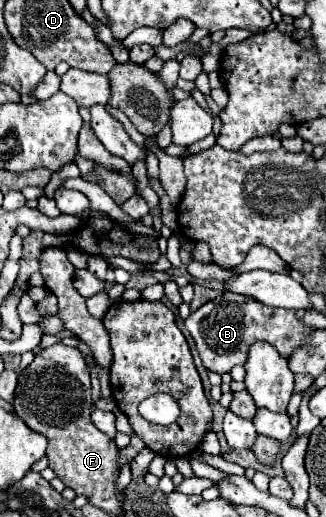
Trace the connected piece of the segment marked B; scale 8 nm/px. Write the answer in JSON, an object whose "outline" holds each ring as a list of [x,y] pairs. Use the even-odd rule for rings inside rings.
{"outline":[[[224,296],[206,302],[196,312],[192,312],[186,318],[186,328],[190,330],[198,354],[208,370],[214,370],[218,374],[224,374],[232,370],[238,364],[246,362],[246,350],[256,340],[270,342],[280,354],[288,356],[296,348],[296,342],[308,334],[308,326],[304,326],[296,316],[294,310],[272,310],[270,306],[264,306],[256,300],[242,296],[232,296],[234,300],[222,300]]]}

